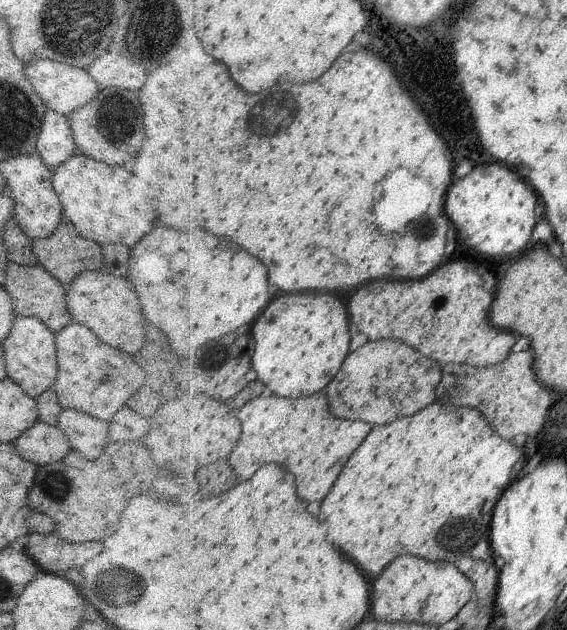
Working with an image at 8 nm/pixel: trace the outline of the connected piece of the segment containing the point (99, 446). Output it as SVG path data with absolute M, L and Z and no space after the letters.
M75 409L62 411L59 415L59 427L69 438L72 448L85 460L101 458L107 445L111 443L108 422Z

